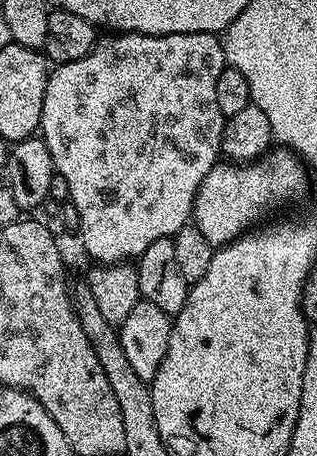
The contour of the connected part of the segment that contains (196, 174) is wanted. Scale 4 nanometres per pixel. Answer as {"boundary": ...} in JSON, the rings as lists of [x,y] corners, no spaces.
{"boundary":[[[109,33],[98,38],[97,42],[83,57],[79,57],[79,61],[67,61],[66,63],[56,64],[49,71],[49,80],[47,81],[47,93],[43,97],[43,113],[41,114],[41,125],[39,128],[40,138],[44,139],[49,157],[53,161],[53,170],[58,175],[62,175],[69,186],[69,199],[72,202],[73,208],[79,213],[79,221],[81,222],[79,234],[81,234],[81,243],[85,246],[85,251],[91,258],[95,259],[98,264],[124,264],[126,261],[132,260],[134,257],[139,257],[143,253],[143,249],[147,249],[147,245],[151,245],[151,241],[159,241],[160,239],[168,239],[176,235],[179,229],[183,229],[192,220],[193,206],[195,205],[195,197],[199,185],[203,181],[203,177],[207,177],[207,173],[216,167],[221,155],[221,134],[225,128],[226,116],[219,113],[219,104],[215,98],[215,85],[219,82],[219,73],[223,73],[226,67],[225,49],[222,40],[213,33],[175,33],[174,35],[138,35],[136,33]]]}

